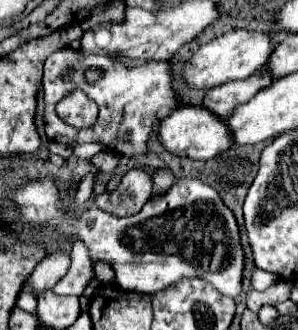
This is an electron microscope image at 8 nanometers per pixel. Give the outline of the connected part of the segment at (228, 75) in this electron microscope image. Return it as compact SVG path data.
M229 31L205 45L201 45L201 49L187 61L183 75L189 83L189 87L195 89L211 89L217 85L223 85L227 81L235 81L235 79L247 79L253 73L261 71L271 53L275 51L273 39L269 33L257 33L257 31Z

